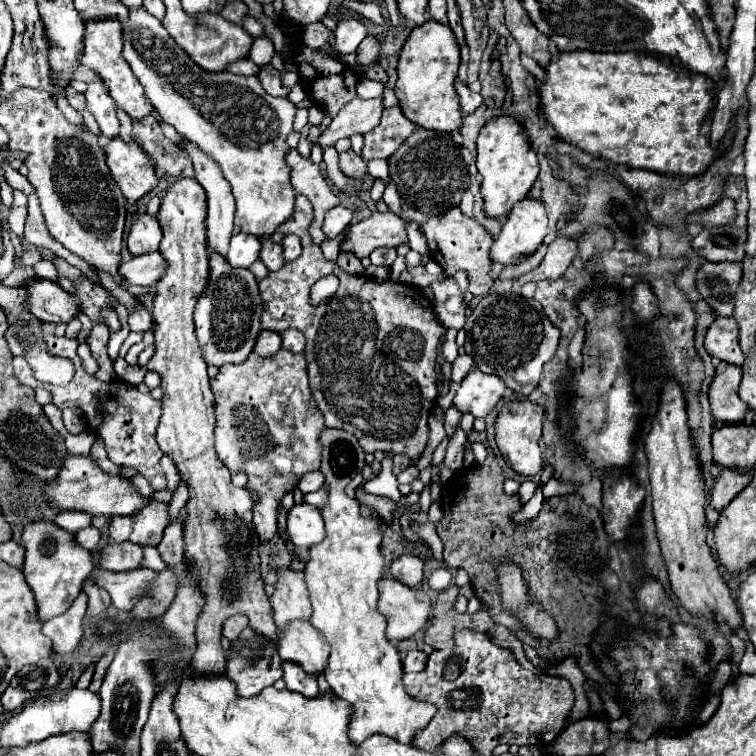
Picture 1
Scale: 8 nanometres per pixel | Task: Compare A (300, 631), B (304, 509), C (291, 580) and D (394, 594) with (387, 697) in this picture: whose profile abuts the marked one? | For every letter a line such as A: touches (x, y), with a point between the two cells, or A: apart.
A: touches (326, 640)
B: touches (324, 528)
C: touches (308, 594)
D: touches (382, 613)

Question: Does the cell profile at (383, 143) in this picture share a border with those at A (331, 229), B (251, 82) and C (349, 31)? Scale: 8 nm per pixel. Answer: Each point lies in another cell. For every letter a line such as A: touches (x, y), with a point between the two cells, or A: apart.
A: apart
B: apart
C: apart

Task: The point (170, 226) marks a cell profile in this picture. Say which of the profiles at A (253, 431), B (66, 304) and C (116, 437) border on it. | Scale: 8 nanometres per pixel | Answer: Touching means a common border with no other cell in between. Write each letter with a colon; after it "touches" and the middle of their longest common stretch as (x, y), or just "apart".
A: touches (214, 430)
B: apart
C: touches (157, 428)

